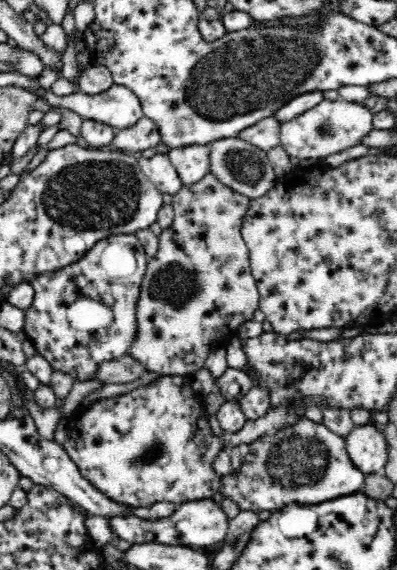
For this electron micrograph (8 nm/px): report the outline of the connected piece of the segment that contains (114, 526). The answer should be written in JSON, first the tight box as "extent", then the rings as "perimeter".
{"extent":[109,498,230,548],"perimeter":[[[218,498],[193,500],[178,504],[173,514],[166,518],[147,520],[136,516],[110,517],[109,527],[117,539],[131,544],[157,542],[163,545],[210,548],[219,541],[224,541],[230,519],[220,506]]]}

